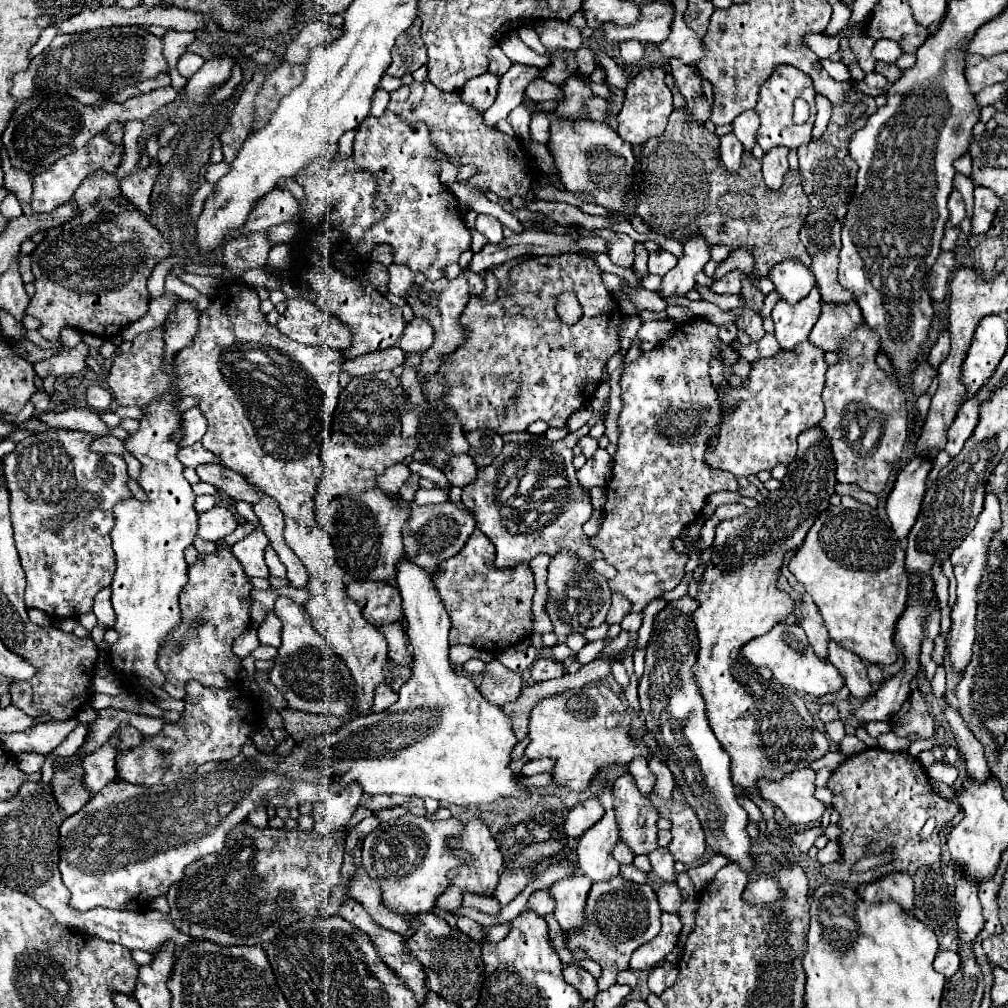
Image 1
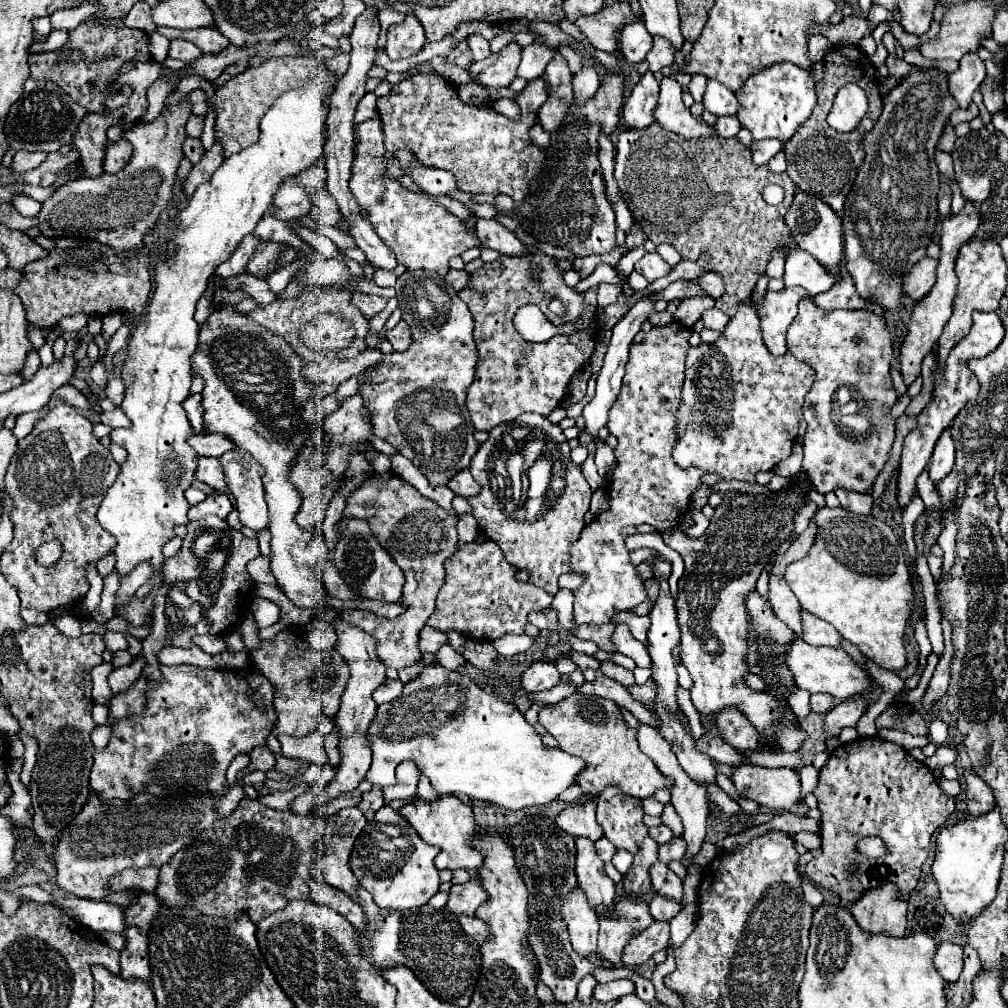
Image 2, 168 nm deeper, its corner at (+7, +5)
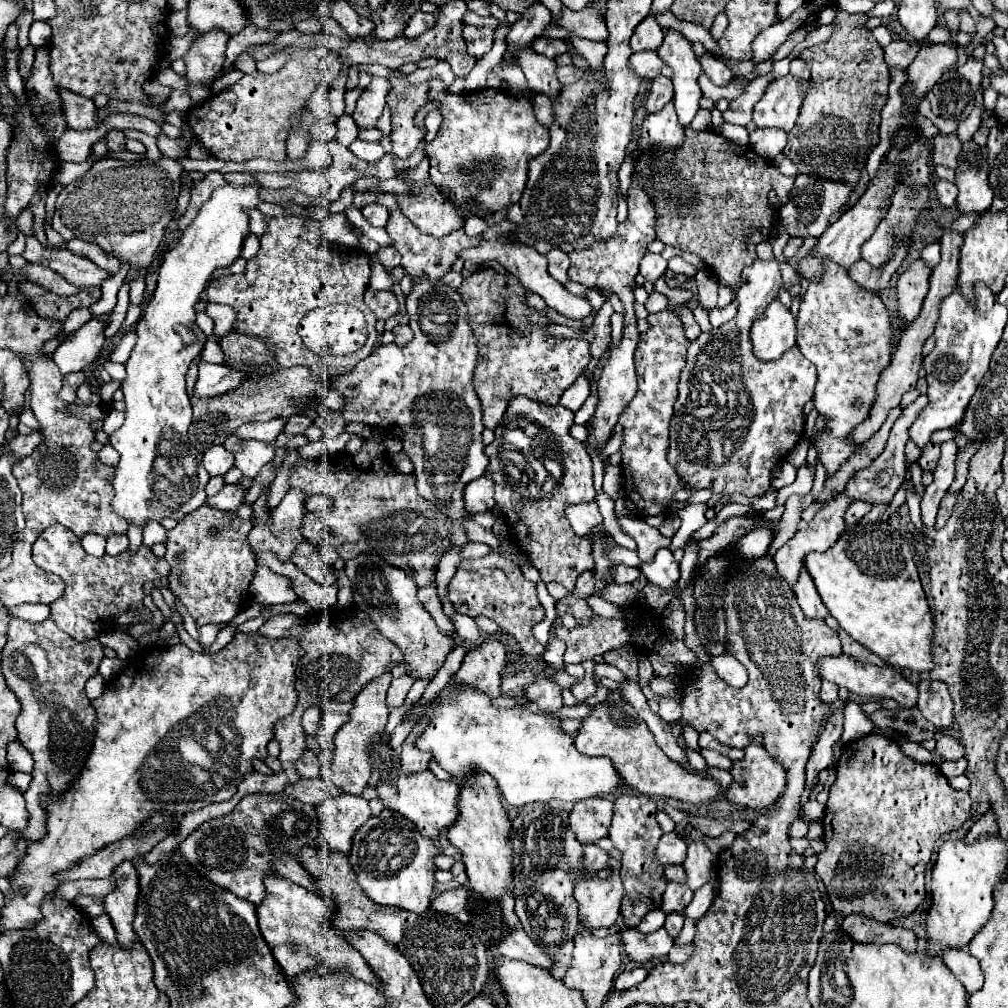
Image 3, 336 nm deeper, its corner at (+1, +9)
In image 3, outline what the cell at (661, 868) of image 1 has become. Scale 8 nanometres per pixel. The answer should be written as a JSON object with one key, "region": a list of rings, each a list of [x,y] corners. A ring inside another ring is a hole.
{"region":[[[667,881],[667,889],[663,893],[663,905],[661,905],[661,909],[665,913],[671,913],[671,911],[683,913],[683,909],[687,907],[687,903],[691,903],[691,899],[693,899],[693,891],[687,889],[687,883]]]}

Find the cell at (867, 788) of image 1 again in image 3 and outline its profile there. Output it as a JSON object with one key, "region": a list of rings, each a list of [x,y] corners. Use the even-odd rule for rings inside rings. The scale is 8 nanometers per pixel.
{"region":[[[877,733],[845,743],[837,761],[837,779],[829,789],[829,801],[823,817],[825,851],[817,855],[815,873],[827,887],[827,895],[837,913],[859,913],[877,921],[891,923],[915,911],[925,899],[925,867],[931,861],[933,847],[943,833],[959,829],[971,813],[967,791],[955,791],[939,767],[919,763],[901,753],[899,745]]]}

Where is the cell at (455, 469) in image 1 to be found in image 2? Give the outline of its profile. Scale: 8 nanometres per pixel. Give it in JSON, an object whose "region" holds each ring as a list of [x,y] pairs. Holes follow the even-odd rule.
{"region":[[[469,469],[457,473],[457,475],[449,481],[447,487],[449,487],[455,495],[459,495],[459,497],[475,497],[475,495],[481,493],[481,485],[471,477]]]}

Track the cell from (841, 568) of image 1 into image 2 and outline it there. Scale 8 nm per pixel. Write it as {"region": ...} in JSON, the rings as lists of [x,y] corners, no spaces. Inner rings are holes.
{"region":[[[823,507],[813,517],[817,525],[817,543],[813,543],[813,549],[807,557],[801,561],[793,561],[785,569],[785,581],[791,587],[791,591],[801,601],[801,607],[819,619],[825,619],[831,623],[847,641],[859,647],[859,651],[875,661],[879,667],[889,671],[899,671],[907,665],[907,653],[905,653],[905,625],[913,611],[913,585],[911,575],[905,563],[903,549],[893,533],[893,529],[877,519],[859,519],[845,513],[845,509],[829,509]]]}

